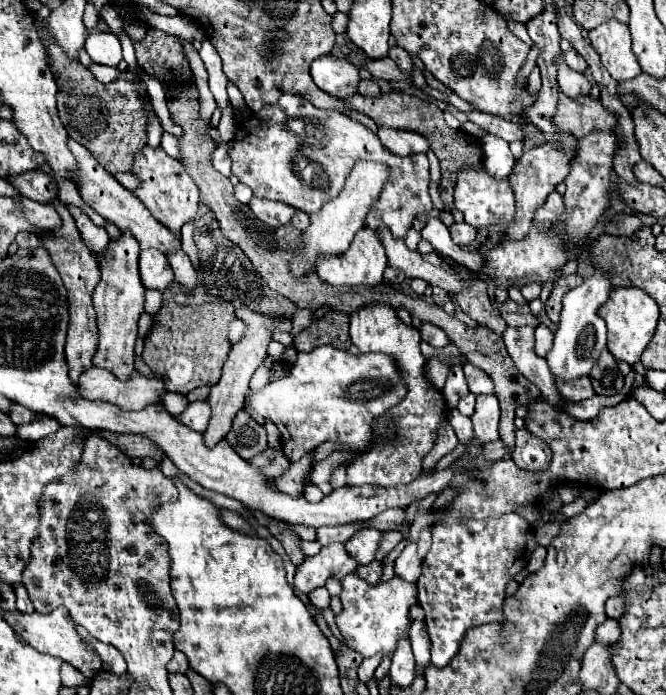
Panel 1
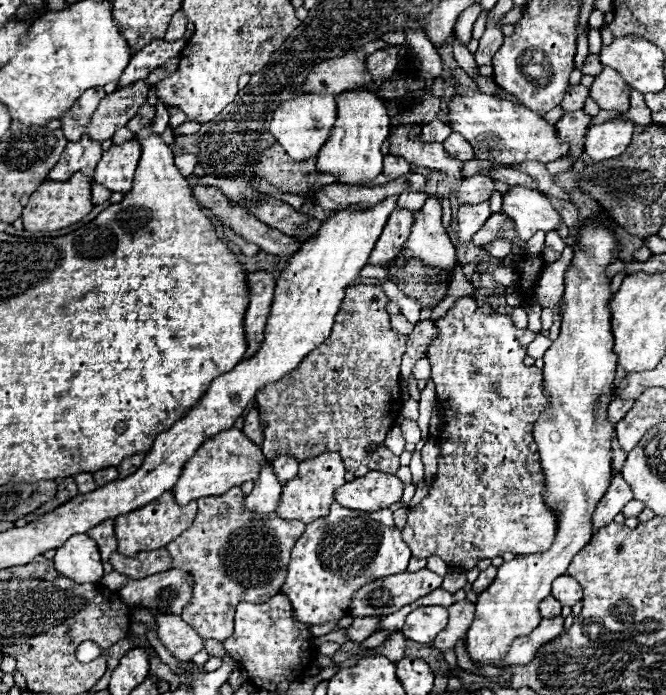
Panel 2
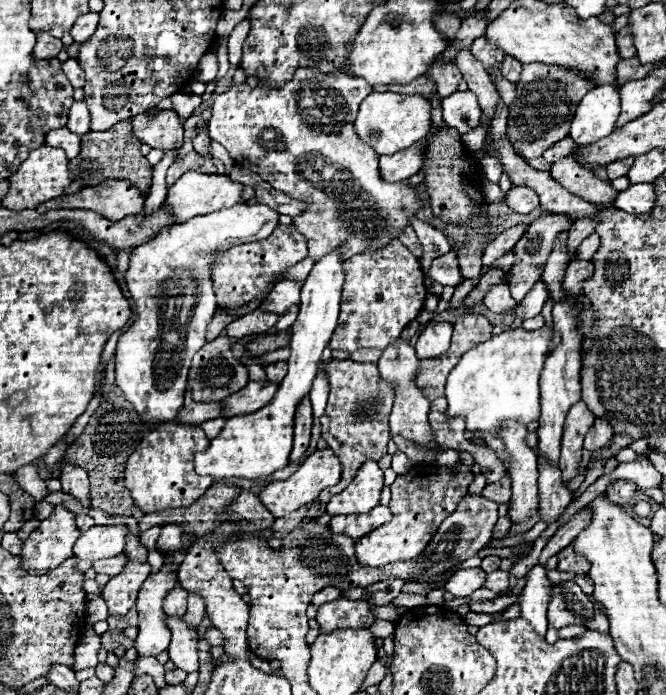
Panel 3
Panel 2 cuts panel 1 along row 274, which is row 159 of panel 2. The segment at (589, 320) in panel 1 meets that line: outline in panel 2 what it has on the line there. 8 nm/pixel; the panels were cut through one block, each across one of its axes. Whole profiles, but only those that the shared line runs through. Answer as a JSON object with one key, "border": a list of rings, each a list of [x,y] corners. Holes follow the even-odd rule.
{"border":[[[610,120],[598,126],[590,126],[584,136],[584,152],[594,160],[610,160],[620,156],[632,138],[634,124],[624,120]]]}

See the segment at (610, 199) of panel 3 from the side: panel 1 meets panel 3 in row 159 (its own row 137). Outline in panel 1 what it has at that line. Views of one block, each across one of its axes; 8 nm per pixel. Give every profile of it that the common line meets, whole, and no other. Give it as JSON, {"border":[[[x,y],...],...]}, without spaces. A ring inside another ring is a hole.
{"border":[[[560,134],[560,142],[558,146],[554,144],[540,144],[536,148],[530,148],[522,154],[522,158],[518,160],[518,164],[514,166],[512,174],[508,176],[510,184],[512,184],[512,190],[516,194],[516,220],[514,224],[504,232],[504,240],[506,238],[514,238],[514,240],[520,240],[528,234],[528,228],[532,224],[532,218],[534,218],[534,210],[546,200],[546,196],[550,192],[554,192],[556,184],[562,182],[568,174],[568,164],[572,160],[572,154],[574,154],[574,148],[576,148],[576,138],[570,136],[570,134]]]}

